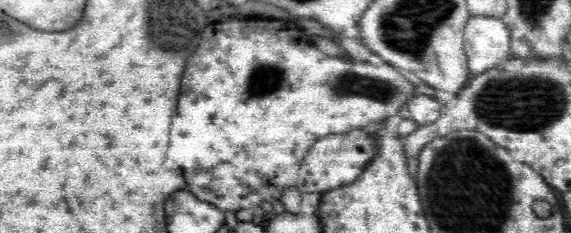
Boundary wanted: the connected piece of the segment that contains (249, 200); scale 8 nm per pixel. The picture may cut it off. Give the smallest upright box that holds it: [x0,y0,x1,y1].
[176,19,418,213]

